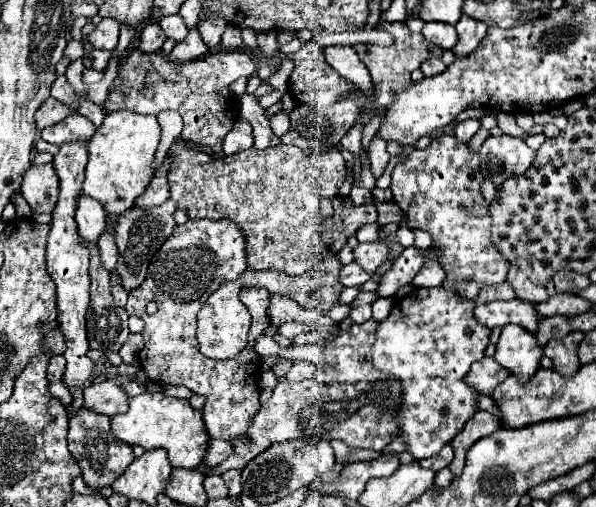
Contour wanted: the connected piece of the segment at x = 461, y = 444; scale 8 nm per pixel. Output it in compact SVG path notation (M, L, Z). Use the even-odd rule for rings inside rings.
M478 410L472 420L468 422L468 426L464 426L464 430L450 442L452 448L454 448L454 460L452 464L448 466L452 470L454 476L460 476L462 470L464 470L464 456L466 456L466 450L476 442L480 440L482 436L488 436L492 432L496 432L500 428L500 422L496 416L492 416L490 412L484 412L484 410Z

